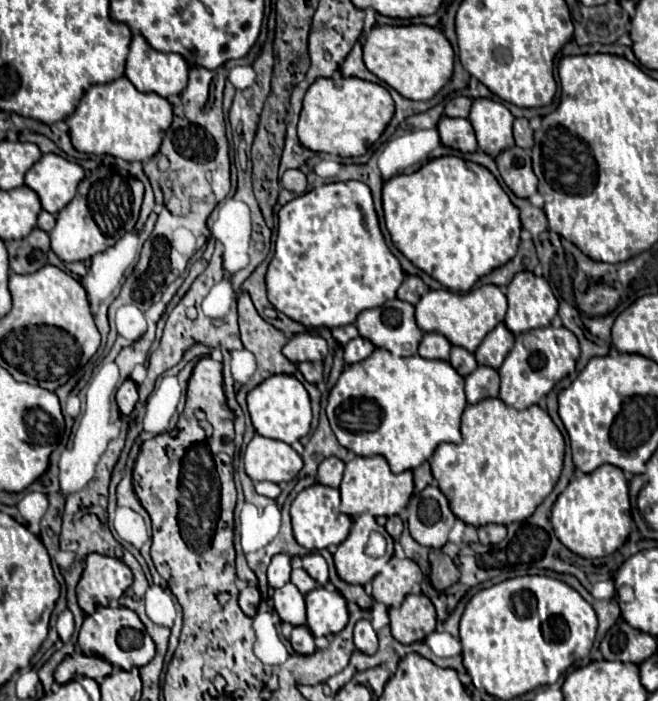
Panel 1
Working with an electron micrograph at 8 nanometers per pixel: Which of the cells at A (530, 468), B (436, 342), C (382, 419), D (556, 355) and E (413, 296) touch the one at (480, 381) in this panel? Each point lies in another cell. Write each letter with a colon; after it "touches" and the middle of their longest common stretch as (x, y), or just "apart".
A: touches (482, 400)
B: apart
C: touches (464, 391)
D: touches (499, 383)
E: apart

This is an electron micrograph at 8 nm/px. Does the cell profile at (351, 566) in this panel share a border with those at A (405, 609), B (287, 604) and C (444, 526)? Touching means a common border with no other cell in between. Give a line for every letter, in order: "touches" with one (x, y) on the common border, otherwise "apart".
A: apart
B: apart
C: apart

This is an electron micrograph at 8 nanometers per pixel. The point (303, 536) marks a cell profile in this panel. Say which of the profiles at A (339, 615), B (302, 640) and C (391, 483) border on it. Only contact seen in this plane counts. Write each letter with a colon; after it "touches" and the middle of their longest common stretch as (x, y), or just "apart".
A: apart
B: apart
C: touches (340, 504)

